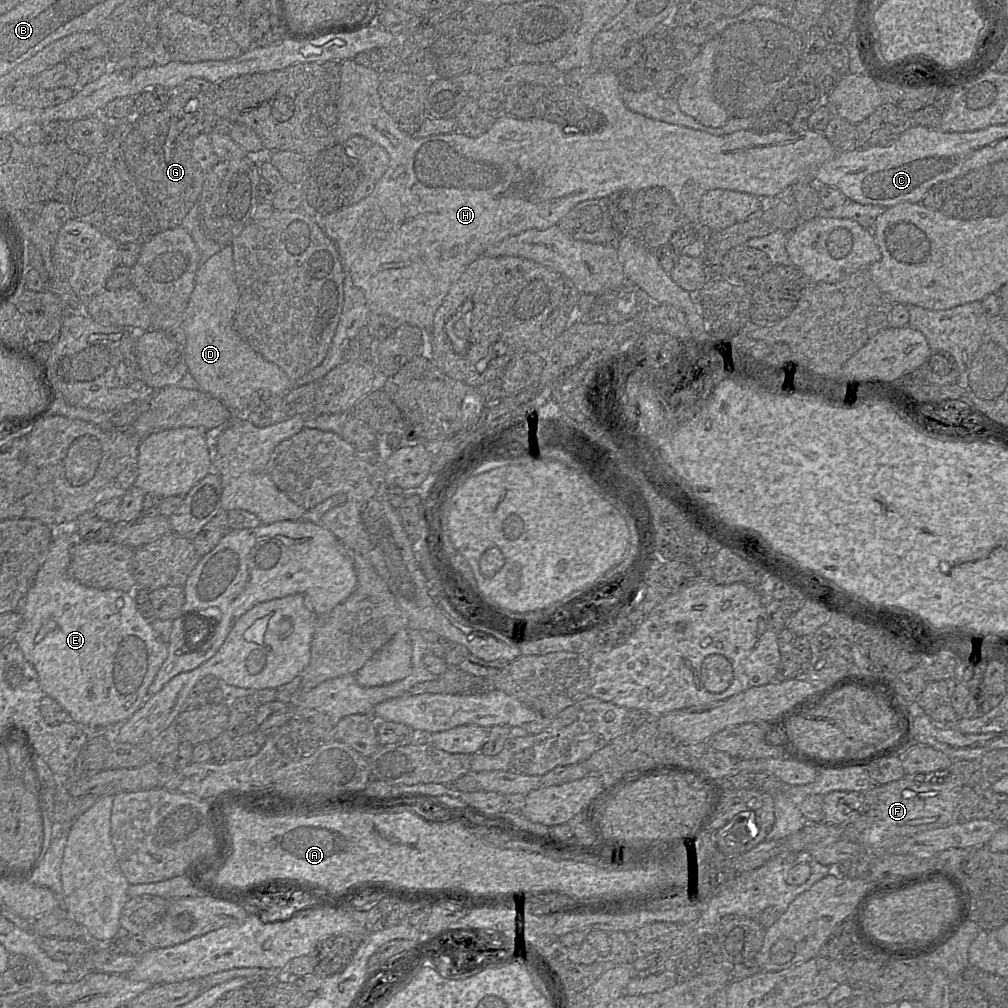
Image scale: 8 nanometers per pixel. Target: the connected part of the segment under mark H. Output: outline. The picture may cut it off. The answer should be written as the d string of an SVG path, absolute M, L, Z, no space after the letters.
M354 59L341 62L338 121L335 128L335 138L336 143L344 144L353 136L362 136L369 140L371 145L380 145L389 154L389 168L376 182L375 188L369 196L353 205L343 207L314 220L318 222L324 233L336 245L343 264L344 278L346 273L349 273L354 285L362 289L370 312L379 315L388 315L400 322L417 326L421 330L424 343L424 353L421 355L427 358L431 358L431 332L434 325L435 313L450 289L467 267L479 256L484 255L487 248L507 237L520 234L530 229L545 230L553 225L557 225L575 206L586 200L608 198L613 193L623 190L638 192L649 187L662 187L672 195L677 205L686 215L688 222L698 226L697 239L684 248L681 254L690 257L701 257L703 252L708 248L710 232L714 231L700 223L700 204L706 192L713 189L726 189L745 192L763 200L770 200L793 184L815 183L816 170L819 166L837 155L836 149L829 142L824 132L812 129L806 129L799 133L739 130L718 136L690 127L658 121L632 112L627 108L622 99L622 86L618 79L618 72L612 68L590 72L583 88L580 90L580 96L582 102L588 109L588 115L590 113L589 111L595 111L603 115L604 120L600 123L596 119L592 120L589 129L583 126L567 128L567 131L570 133L563 131L563 125L548 121L544 118L521 119L513 115L501 115L491 128L479 137L470 137L461 130L458 130L449 134L417 138L402 131L396 119L384 109L379 95L379 85L380 73L372 66L364 66L357 63Z

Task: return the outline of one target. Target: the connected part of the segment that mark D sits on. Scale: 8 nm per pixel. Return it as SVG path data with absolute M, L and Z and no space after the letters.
M231 245L222 246L217 253L200 264L181 322L187 336L183 354L188 372L199 384L199 390L226 406L232 420L246 418L249 401L255 391L264 389L272 396L284 396L294 387L294 381L278 365L256 352L236 331L234 315L239 296L233 248Z

